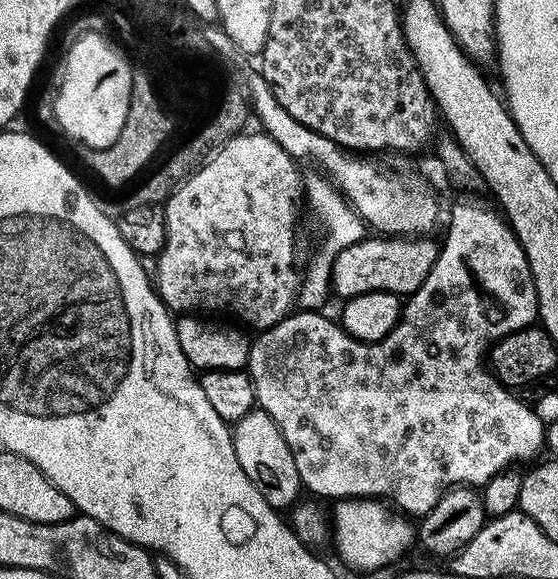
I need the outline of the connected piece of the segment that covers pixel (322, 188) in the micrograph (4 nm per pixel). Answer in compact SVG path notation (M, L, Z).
M317 174L305 181L304 184L304 200L314 211L316 219L322 223L322 228L326 231L326 241L318 248L318 253L310 260L310 265L305 265L304 275L300 280L298 289L297 303L306 310L318 310L323 306L322 303L326 300L326 295L331 295L332 289L330 286L330 271L334 265L334 259L340 254L340 250L344 250L349 244L354 244L356 241L363 239L364 225L360 217L354 214L354 209L342 199L341 192L326 179L325 175Z

